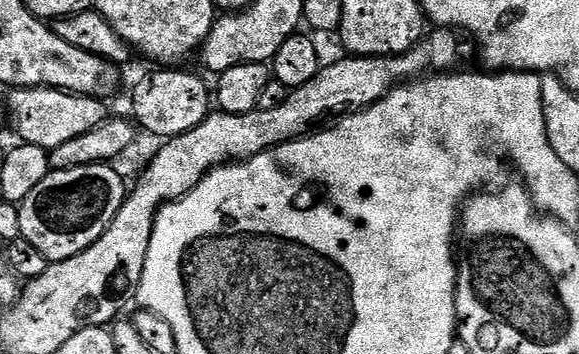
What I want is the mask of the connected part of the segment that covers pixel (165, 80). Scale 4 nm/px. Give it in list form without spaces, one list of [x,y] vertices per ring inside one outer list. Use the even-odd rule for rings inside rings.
[[[159,68],[156,74],[147,74],[135,86],[135,91],[131,94],[131,110],[134,121],[140,127],[143,126],[151,134],[156,134],[159,140],[176,138],[193,128],[202,124],[208,116],[213,106],[213,94],[207,91],[207,86],[195,74],[186,74],[183,68]]]

